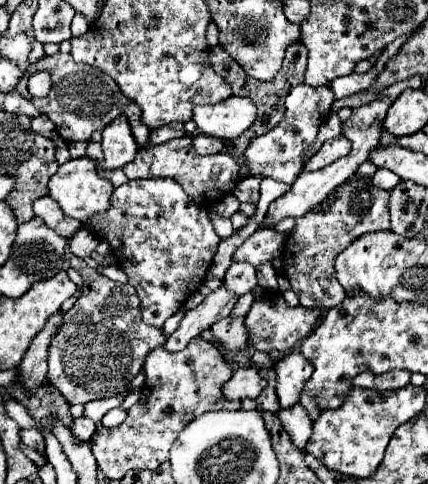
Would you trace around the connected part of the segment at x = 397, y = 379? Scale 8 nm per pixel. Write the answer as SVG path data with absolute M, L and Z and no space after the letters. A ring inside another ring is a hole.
M389 371L383 373L381 377L371 377L371 389L375 391L387 391L387 389L401 389L405 385L409 385L409 377L411 373L405 371Z

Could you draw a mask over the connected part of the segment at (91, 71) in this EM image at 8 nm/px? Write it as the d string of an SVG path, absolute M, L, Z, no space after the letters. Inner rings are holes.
M55 53L51 57L43 57L39 63L27 67L27 71L23 73L23 77L17 83L17 93L19 95L29 97L27 95L28 79L29 75L35 73L35 71L49 71L51 75L55 75L55 87L49 91L49 95L43 97L43 99L31 99L31 101L35 103L35 107L43 115L47 115L55 123L57 133L65 141L69 141L69 143L89 141L95 131L103 131L113 119L117 119L119 115L125 115L129 119L129 125L131 125L131 131L133 131L135 141L141 147L147 143L149 129L145 129L145 125L141 125L141 109L137 105L133 105L133 101L129 101L119 91L117 83L109 75L101 73L99 69L95 69L91 65L75 63L71 55ZM101 121L103 121L103 125L101 125Z

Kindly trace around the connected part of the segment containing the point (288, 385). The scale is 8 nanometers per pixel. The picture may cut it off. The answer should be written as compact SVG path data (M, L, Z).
M293 351L275 365L275 371L279 409L291 409L299 401L303 385L309 381L313 365L299 351Z

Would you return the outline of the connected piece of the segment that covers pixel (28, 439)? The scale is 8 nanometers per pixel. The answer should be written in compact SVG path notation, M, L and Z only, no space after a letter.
M21 429L21 441L33 449L37 449L39 453L45 453L45 439L37 429Z

